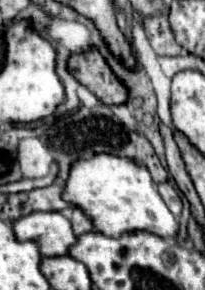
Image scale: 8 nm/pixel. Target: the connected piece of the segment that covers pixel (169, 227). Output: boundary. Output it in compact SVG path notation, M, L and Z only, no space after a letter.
M95 154L89 160L75 162L73 170L69 174L69 180L67 180L65 200L79 206L93 220L97 232L103 232L113 238L119 238L125 232L151 232L165 240L173 240L179 232L177 218L165 206L163 198L157 192L157 184L151 180L145 166L137 166L135 162L129 162L127 158L113 158L111 154Z

